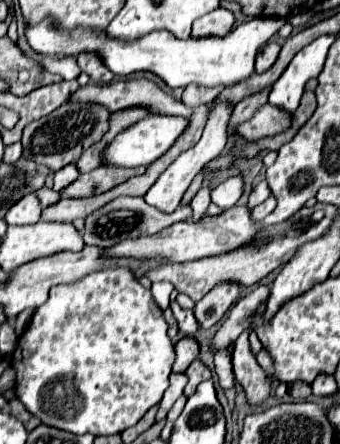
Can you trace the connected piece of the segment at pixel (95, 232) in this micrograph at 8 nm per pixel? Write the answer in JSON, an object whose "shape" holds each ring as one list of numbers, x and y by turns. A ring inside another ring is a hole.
{"shape":[[118,197,104,205,102,209,94,211,92,215,86,217,86,227,84,227,84,241,86,245,96,245,96,247,110,247,112,243,120,243,124,239,134,239,134,237,124,237,124,235,154,235,156,231,162,231,164,227,176,223,176,221,186,221,192,217,192,205,180,203,172,215,164,215,164,211,154,211,152,205,148,205,142,197]]}

